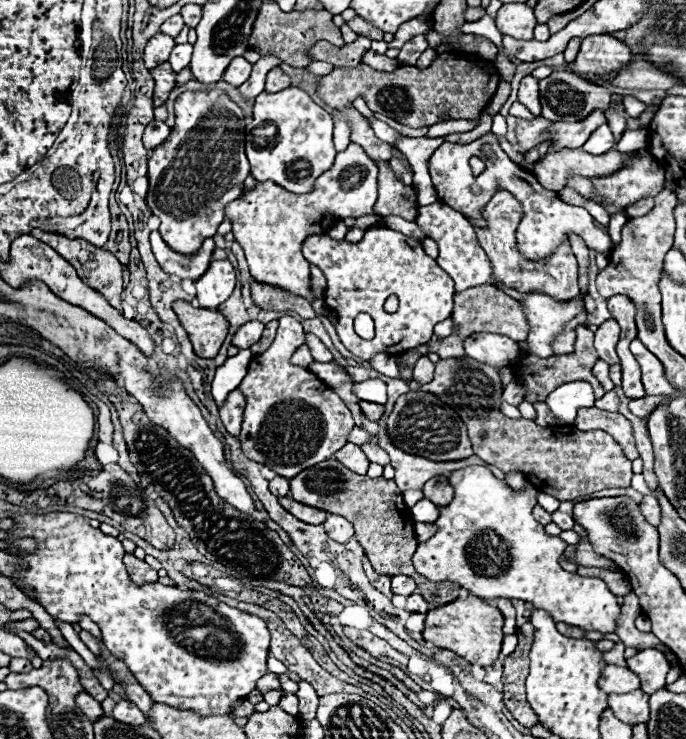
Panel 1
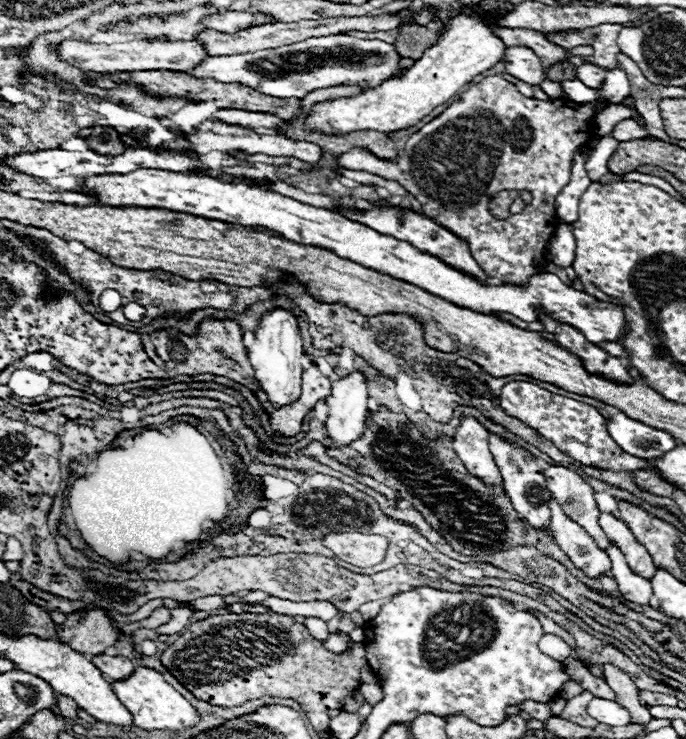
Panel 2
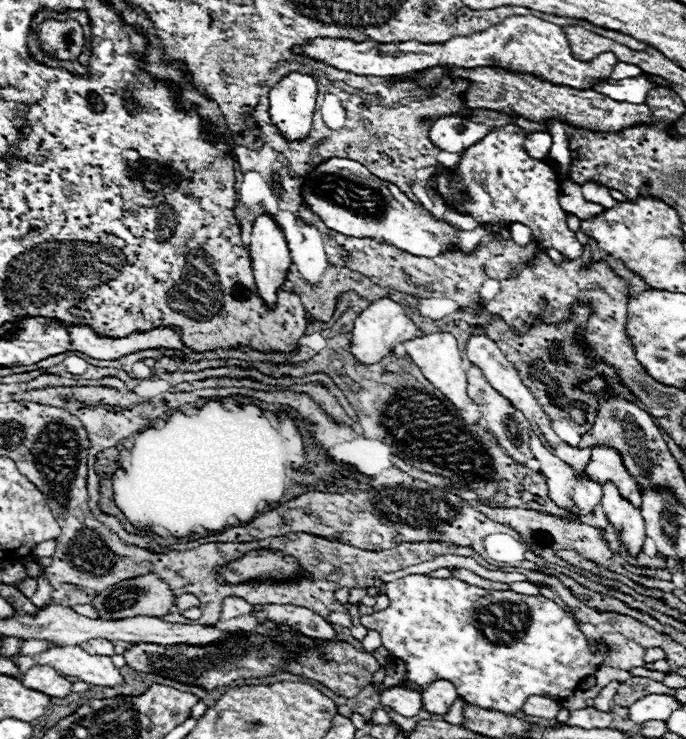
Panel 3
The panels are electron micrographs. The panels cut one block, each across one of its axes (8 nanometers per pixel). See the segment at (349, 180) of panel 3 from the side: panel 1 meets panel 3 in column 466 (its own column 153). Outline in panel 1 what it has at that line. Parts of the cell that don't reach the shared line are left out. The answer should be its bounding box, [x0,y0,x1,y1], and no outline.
[149,230,216,282]

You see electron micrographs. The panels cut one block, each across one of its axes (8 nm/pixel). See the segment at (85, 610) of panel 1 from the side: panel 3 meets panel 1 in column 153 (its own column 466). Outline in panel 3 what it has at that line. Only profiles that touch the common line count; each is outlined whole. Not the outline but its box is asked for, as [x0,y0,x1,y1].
[360,574,608,714]

